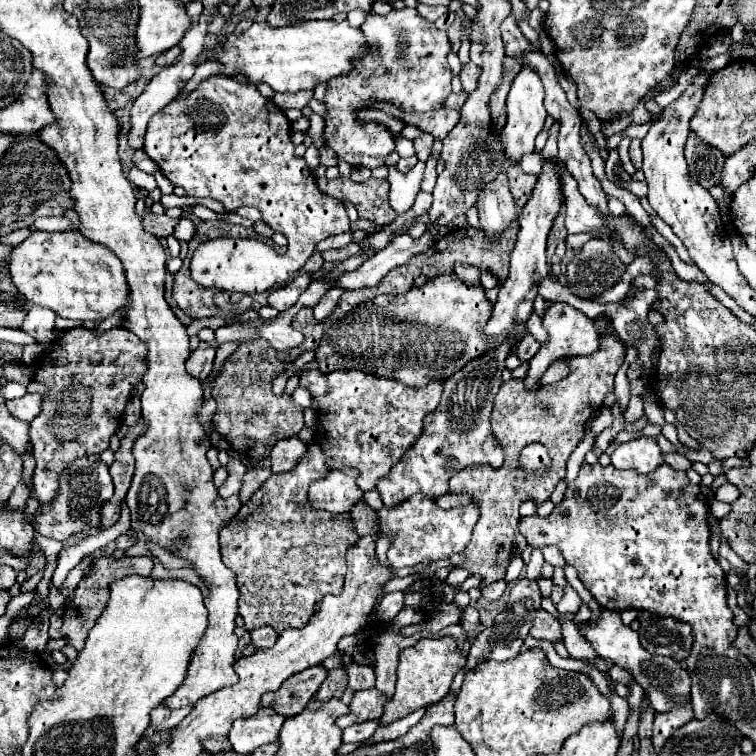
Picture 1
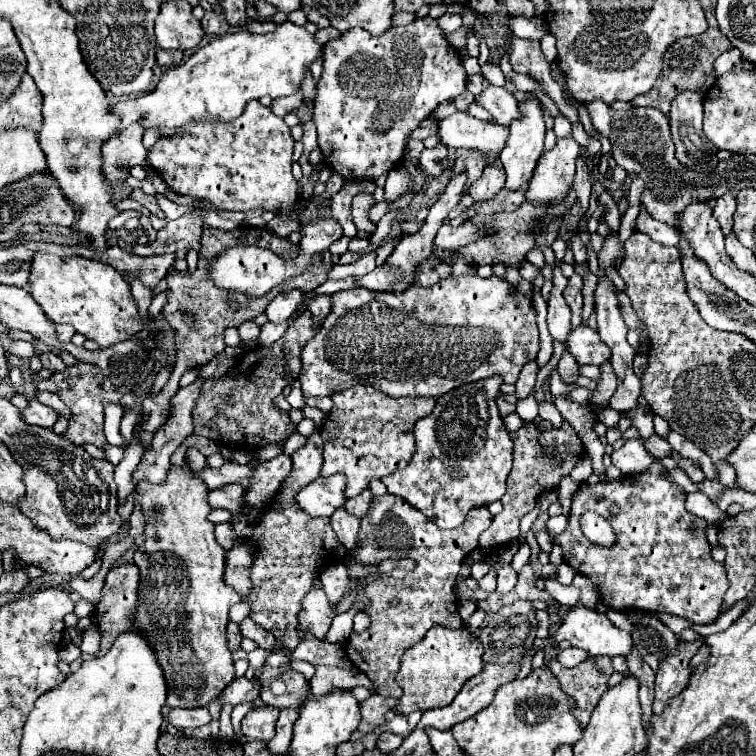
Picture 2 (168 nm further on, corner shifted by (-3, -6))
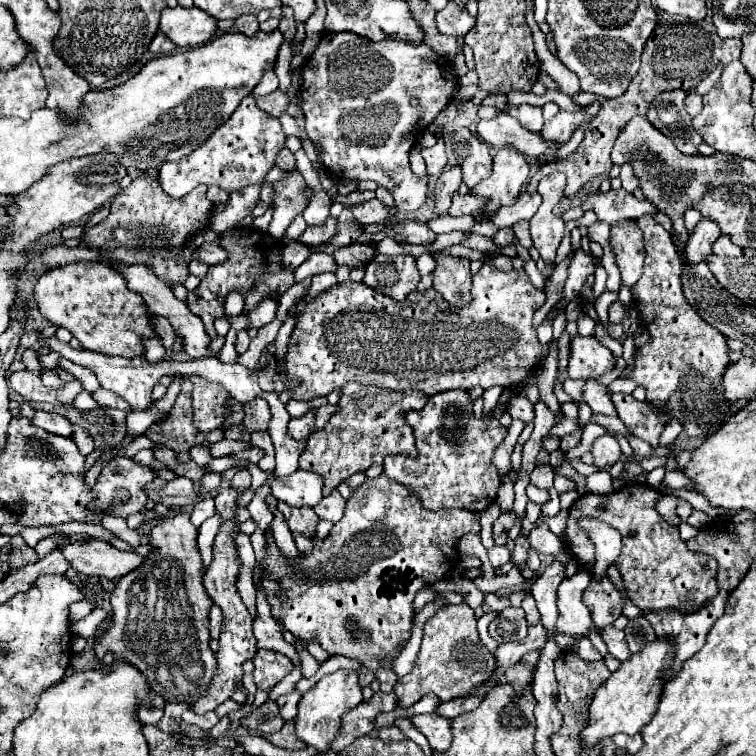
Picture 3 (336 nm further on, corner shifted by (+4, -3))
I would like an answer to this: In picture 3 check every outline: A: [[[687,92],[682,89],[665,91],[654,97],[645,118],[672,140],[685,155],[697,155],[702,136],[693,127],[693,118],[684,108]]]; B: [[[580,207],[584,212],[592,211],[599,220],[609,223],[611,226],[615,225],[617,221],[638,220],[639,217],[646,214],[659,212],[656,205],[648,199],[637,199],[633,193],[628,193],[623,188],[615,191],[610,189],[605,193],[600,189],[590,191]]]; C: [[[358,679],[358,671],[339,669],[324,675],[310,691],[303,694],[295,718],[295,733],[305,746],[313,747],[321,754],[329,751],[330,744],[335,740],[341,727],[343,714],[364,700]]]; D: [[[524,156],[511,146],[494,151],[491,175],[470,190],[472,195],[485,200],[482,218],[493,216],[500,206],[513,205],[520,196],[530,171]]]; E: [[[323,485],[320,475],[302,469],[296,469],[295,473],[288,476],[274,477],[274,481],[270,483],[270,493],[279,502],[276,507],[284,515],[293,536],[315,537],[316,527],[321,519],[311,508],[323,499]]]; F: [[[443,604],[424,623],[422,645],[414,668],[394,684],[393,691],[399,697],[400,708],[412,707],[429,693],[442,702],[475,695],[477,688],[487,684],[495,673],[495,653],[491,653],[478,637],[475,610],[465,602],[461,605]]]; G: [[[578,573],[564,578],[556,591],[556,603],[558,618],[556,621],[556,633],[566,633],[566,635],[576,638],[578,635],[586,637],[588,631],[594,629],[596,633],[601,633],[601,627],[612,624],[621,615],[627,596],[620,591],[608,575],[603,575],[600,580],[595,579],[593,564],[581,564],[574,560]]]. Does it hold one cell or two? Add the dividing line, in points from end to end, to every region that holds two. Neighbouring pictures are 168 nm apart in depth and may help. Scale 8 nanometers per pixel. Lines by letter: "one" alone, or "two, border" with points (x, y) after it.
A: one
B: one
C: one
D: one
E: two, border (279, 502), (285, 501), (291, 506), (307, 505), (310, 508)
F: one
G: two, border (578, 572), (584, 570), (589, 575), (587, 586), (581, 591), (582, 601), (600, 628)

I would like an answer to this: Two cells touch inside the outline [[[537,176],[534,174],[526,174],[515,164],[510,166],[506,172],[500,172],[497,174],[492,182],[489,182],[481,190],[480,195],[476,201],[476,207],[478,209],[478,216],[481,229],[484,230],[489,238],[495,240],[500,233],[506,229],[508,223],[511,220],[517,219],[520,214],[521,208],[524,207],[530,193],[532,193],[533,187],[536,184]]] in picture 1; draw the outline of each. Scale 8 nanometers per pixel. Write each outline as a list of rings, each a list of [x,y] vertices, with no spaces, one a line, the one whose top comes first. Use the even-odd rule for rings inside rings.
[[[515,164],[510,166],[505,172],[508,178],[509,190],[513,196],[516,206],[520,209],[524,207],[533,187],[536,184],[537,176],[534,174],[526,174]]]
[[[504,172],[497,174],[492,182],[484,186],[475,205],[481,229],[494,240],[503,233],[511,220],[517,219],[521,211],[514,202]]]

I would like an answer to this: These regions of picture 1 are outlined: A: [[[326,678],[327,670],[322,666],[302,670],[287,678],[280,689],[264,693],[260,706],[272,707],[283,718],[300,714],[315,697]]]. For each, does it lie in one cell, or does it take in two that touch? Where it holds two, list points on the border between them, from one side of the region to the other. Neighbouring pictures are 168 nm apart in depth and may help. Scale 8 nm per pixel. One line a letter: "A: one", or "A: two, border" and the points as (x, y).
A: one

